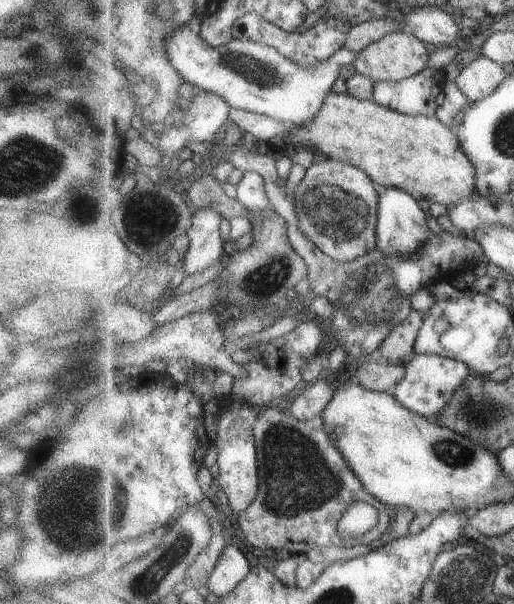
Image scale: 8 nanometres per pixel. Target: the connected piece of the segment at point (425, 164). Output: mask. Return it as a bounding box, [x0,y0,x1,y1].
[287,92,478,208]

